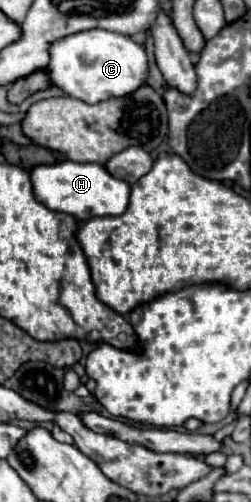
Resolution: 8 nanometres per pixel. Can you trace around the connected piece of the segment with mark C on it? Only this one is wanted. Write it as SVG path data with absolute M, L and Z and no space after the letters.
M101 28L69 34L65 38L51 42L49 64L45 68L53 86L61 88L65 94L79 98L87 104L97 104L107 98L135 92L139 84L145 84L147 70L149 62L141 44L135 44L123 34Z

